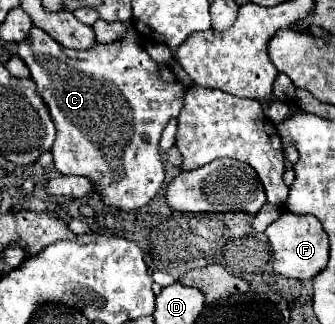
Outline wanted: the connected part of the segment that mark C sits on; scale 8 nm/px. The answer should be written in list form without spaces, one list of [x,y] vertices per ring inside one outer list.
[[[34,26],[28,38],[18,44],[18,56],[30,68],[30,78],[36,82],[40,94],[44,92],[42,98],[56,126],[56,140],[50,150],[54,168],[66,176],[88,178],[100,202],[110,208],[132,212],[146,206],[164,184],[164,164],[158,150],[160,134],[172,118],[178,118],[188,90],[186,84],[178,80],[170,66],[158,64],[146,54],[134,30],[128,30],[120,42],[98,44],[92,50],[76,52],[60,46],[52,36]]]

